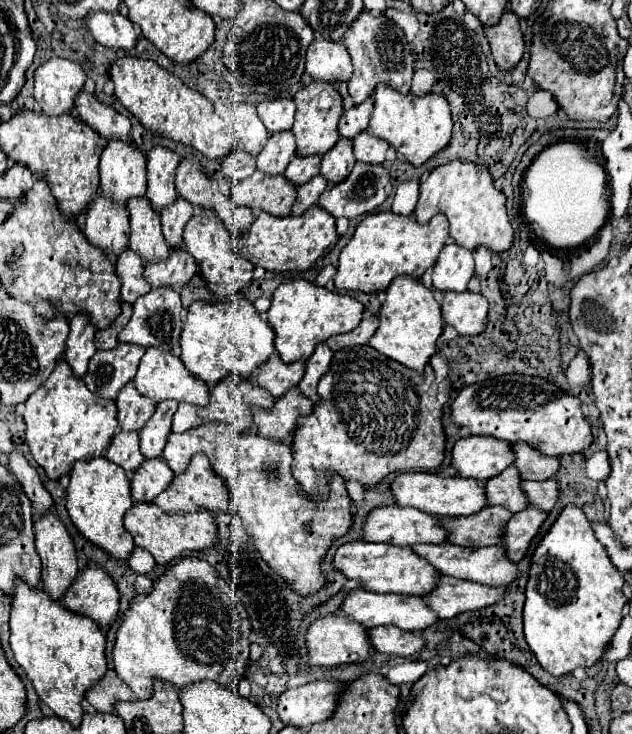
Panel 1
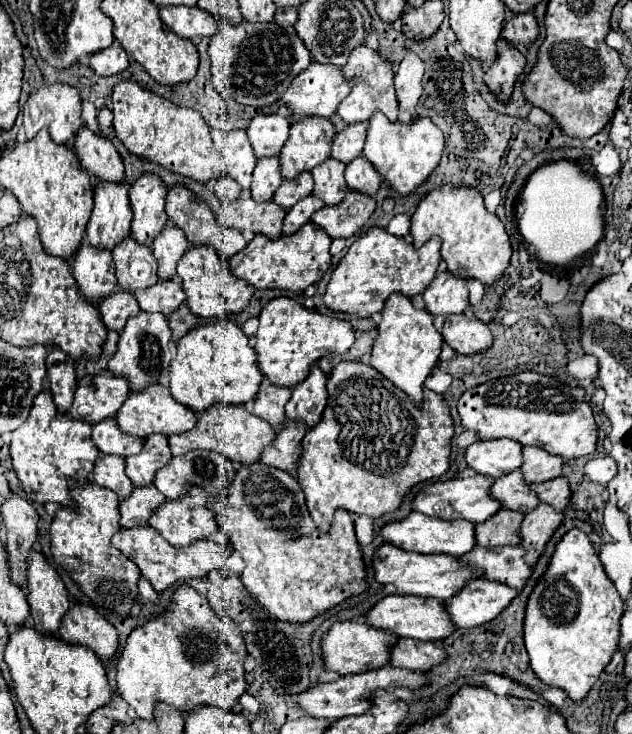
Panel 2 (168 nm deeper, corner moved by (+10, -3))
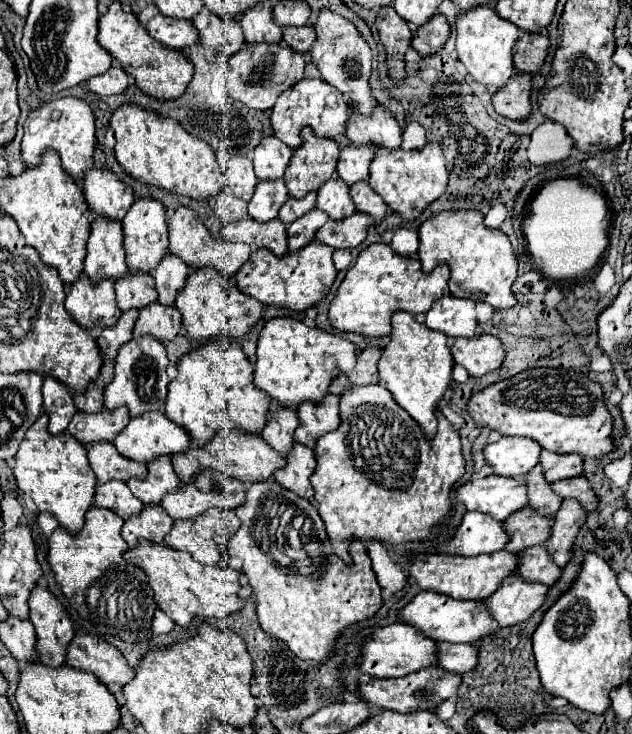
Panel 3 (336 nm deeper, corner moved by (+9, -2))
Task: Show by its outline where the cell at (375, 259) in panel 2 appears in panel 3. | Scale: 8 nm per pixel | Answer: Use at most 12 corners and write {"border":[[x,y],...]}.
{"border":[[375,243],[331,307],[339,333],[391,335],[391,315],[427,313],[449,267]]}

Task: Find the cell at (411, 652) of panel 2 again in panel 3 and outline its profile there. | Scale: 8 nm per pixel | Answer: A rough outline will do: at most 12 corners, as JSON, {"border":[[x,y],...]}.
{"border":[[439,643],[439,667],[453,673],[475,669],[477,647]]}

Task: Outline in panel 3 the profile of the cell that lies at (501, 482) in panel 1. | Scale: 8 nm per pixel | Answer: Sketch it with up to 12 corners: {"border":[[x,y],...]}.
{"border":[[535,465],[527,475],[529,507],[539,515],[555,515],[559,497]]}

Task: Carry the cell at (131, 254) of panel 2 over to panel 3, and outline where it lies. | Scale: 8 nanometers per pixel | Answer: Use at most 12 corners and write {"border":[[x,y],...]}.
{"border":[[127,273],[115,281],[121,311],[157,301],[149,273]]}

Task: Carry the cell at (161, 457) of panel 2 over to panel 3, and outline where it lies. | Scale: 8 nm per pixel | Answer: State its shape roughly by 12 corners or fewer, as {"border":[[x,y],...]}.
{"border":[[169,457],[155,459],[145,481],[127,487],[145,505],[179,489]]}

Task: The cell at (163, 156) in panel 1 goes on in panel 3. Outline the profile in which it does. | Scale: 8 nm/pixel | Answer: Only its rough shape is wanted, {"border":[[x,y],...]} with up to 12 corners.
{"border":[[137,199],[123,219],[129,271],[167,255],[165,207]]}

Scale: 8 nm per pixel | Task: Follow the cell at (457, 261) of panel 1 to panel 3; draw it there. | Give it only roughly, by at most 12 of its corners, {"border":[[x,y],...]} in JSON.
{"border":[[447,293],[425,325],[449,337],[477,335],[475,303]]}

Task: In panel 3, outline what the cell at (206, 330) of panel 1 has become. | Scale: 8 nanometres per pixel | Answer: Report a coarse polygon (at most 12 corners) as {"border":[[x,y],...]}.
{"border":[[239,343],[187,353],[165,415],[193,445],[261,433],[269,399]]}

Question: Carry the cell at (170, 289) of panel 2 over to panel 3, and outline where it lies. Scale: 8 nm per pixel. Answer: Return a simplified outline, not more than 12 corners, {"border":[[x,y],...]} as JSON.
{"border":[[153,303],[139,311],[133,335],[151,335],[161,343],[181,331],[175,307]]}

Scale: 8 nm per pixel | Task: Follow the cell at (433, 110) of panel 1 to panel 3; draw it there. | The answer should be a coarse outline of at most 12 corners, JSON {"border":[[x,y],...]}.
{"border":[[437,143],[377,151],[369,187],[403,221],[447,189]]}

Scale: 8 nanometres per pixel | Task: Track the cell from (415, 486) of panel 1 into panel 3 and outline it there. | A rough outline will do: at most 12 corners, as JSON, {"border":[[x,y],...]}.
{"border":[[475,477],[457,489],[467,511],[505,521],[527,505],[525,477]]}

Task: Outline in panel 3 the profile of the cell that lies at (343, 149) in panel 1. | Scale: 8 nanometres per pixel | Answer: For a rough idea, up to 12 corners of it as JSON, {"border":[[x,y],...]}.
{"border":[[339,177],[317,191],[317,209],[329,219],[355,213],[349,187]]}

